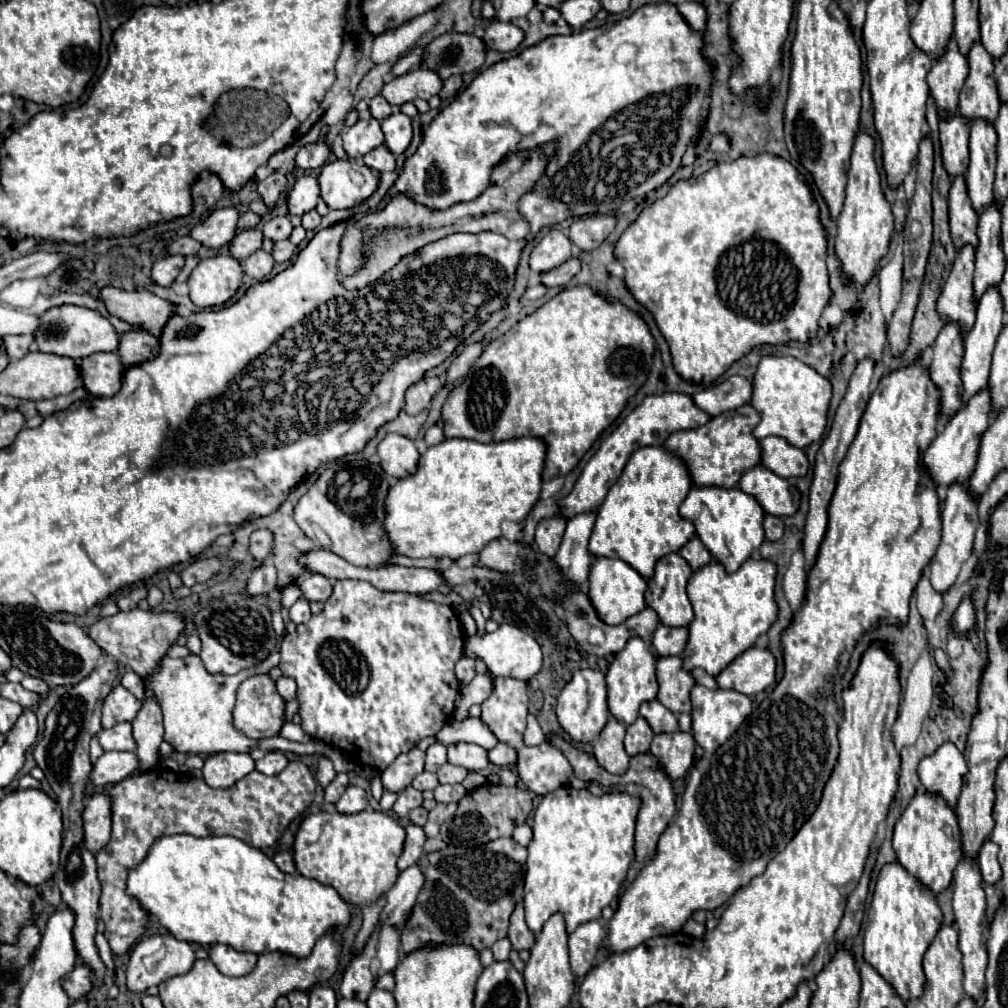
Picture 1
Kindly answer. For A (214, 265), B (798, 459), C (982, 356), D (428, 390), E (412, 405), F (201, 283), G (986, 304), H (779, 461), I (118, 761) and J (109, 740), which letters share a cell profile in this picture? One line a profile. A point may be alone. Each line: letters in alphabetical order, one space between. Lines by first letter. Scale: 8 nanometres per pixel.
A F
B H
C G
D E
I
J

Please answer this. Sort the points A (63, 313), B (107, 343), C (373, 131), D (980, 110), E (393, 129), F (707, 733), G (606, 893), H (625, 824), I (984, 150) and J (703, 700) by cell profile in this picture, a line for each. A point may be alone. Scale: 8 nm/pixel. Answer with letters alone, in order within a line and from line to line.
A B
C
D
E
F J
G H
I

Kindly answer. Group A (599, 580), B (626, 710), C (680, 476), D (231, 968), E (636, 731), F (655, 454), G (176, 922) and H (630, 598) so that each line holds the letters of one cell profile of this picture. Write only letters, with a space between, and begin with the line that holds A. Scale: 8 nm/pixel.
A H
B
C F
D
E
G

